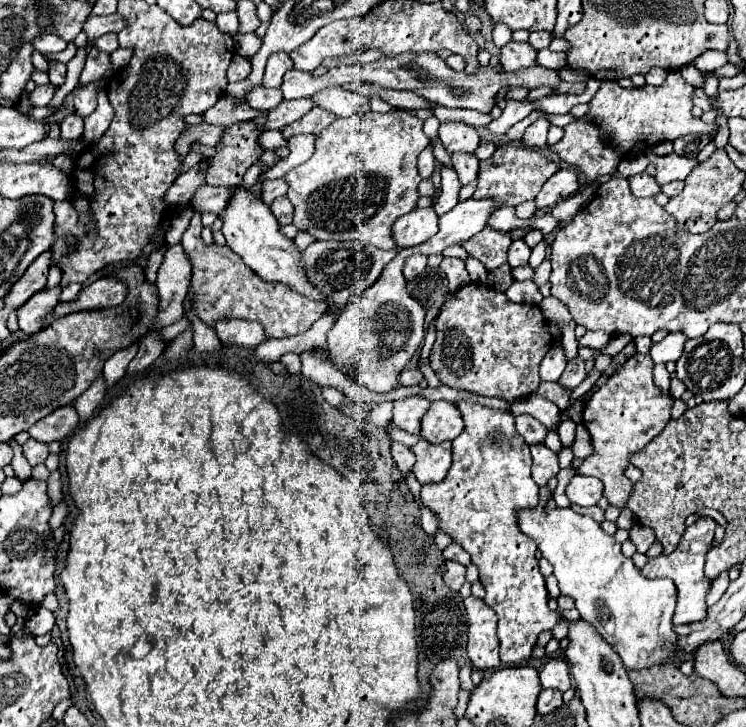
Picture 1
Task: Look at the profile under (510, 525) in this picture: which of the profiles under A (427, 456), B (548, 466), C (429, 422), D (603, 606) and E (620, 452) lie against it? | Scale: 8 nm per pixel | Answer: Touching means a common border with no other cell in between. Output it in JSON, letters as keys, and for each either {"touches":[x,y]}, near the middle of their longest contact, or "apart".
{"A":{"touches":[448,469]},"B":{"touches":[531,468]},"C":{"touches":[462,420]},"D":{"touches":[518,525]},"E":"apart"}

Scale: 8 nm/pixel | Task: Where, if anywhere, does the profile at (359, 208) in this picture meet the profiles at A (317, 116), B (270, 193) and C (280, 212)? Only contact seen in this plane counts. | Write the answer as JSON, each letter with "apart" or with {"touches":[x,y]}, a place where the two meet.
{"A":{"touches":[325,128]},"B":{"touches":[287,185]},"C":{"touches":[293,207]}}

